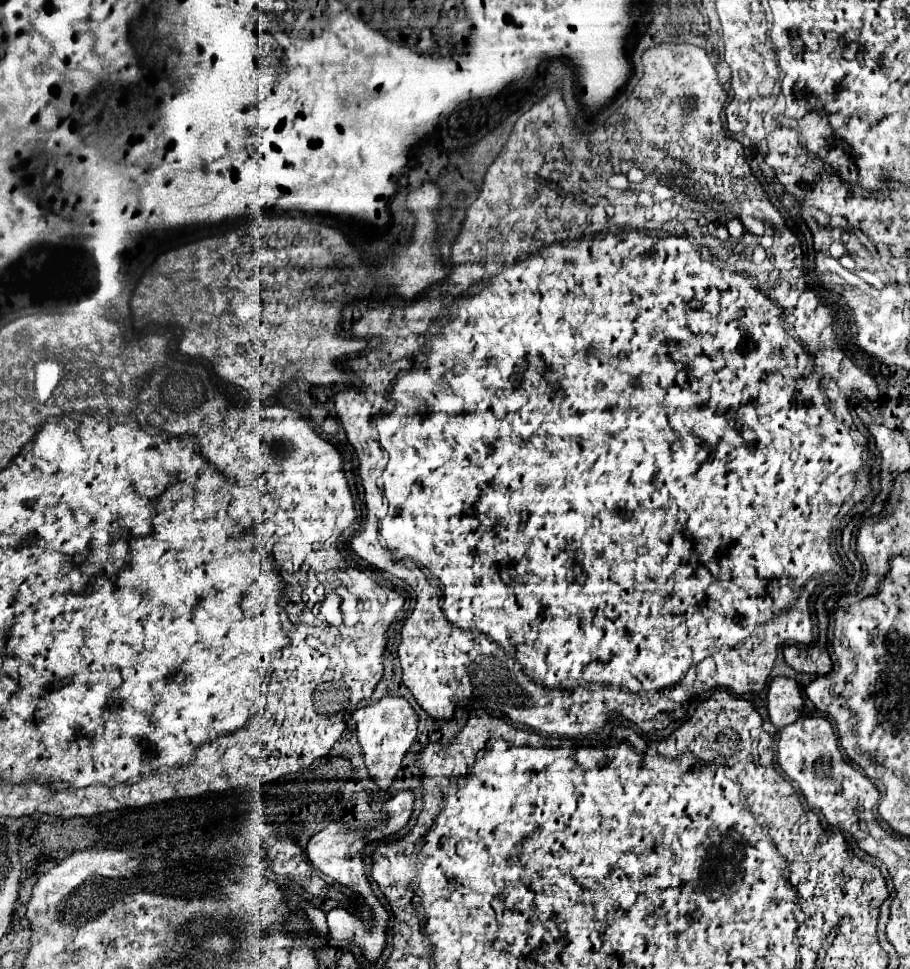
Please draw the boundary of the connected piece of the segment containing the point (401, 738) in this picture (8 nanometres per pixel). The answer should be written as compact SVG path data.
M382 697L380 701L360 707L352 713L352 717L356 719L356 731L358 731L358 741L360 747L364 751L364 761L368 767L370 777L378 783L378 787L382 791L390 789L390 783L394 781L402 759L406 755L406 751L410 749L410 745L416 739L416 727L418 727L418 715L416 711L410 707L410 703L402 697Z

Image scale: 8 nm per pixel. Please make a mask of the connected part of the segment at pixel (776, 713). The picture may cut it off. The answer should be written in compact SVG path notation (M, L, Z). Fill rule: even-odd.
M774 677L768 685L768 715L774 727L782 729L794 723L804 707L798 683L788 677Z

